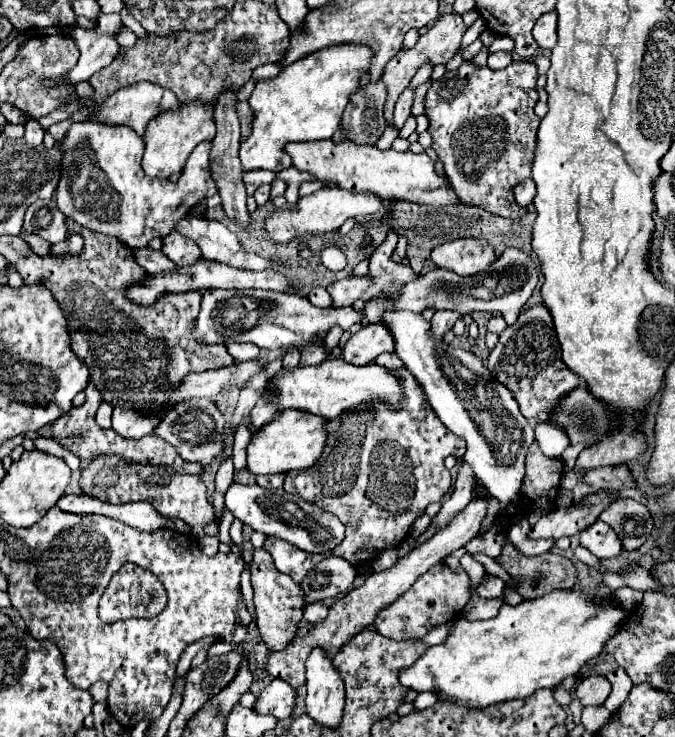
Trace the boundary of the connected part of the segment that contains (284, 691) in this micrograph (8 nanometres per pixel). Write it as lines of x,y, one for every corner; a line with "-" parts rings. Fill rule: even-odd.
273,680
269,686
265,686
253,706
255,712
271,714
279,720
289,718
293,714
293,708
295,708
295,690
283,680

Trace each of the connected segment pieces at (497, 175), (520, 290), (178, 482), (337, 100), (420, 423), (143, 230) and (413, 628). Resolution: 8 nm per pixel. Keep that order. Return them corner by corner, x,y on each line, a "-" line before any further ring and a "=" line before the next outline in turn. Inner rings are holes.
463,62
457,70
453,72
445,72
441,80
433,82
431,88
427,90
427,100
425,100
425,116
429,118
429,132
433,134
433,150
437,152
439,160
443,162
443,170
451,182
451,186
455,188
457,196
461,198
461,202
467,202
467,204
475,204
475,206
483,206
485,210
489,210
491,214
497,214
497,216
505,216
505,218
521,218
525,216
525,208
521,208
515,198
513,198
513,188
521,182
525,182
529,176
531,176
531,164
533,164
533,158
535,158
535,140
537,140
537,128
539,128
539,122
541,118
535,114
535,104
537,104
537,88
535,88
535,80
537,80
537,68
535,64
531,62
513,62
509,64
505,70
491,70
487,66
477,66
473,62
=
507,248
493,264
489,264
483,272
475,276
457,276
455,272
447,272
441,268
435,268
417,280
403,286
403,292
397,296
395,304
409,312
423,312
427,308
433,310
455,310
461,314
473,314
475,310
483,312
499,312
505,322
511,326
517,316
521,314
523,306
531,298
533,290
539,282
539,268
537,260
519,248
=
103,454
97,456
83,472
79,486
83,494
99,498
109,504
125,504
125,502
137,502
147,500
151,502
165,518
181,518
185,520
197,538
203,538
203,526
207,522
213,522
215,510
211,502
207,500
207,490
201,476
179,476
173,468
159,468
149,464
131,464
123,460
121,456
=
341,44
323,48
319,52
307,54
307,58
301,58
293,64
289,64
279,76
259,80
249,104
253,108
253,120
251,120
251,134
241,140
239,156
243,158
243,170
273,170
281,172
291,166
291,158
285,152
285,146
289,142
311,142
311,140
323,140
331,138
337,132
337,126
341,124
343,110
347,106
347,98
351,92
359,90
361,76
369,70
371,62
371,50
367,46
353,46
353,44
=
399,368
395,370
395,376
399,376
405,388
403,392
407,398
403,398
403,404
399,404
399,408
387,408
387,404
371,404
371,408
355,408
355,410
351,408
351,412
343,412
343,416
327,420
325,424
327,442
321,458
317,460
315,466
297,472
291,482
295,494
335,514
345,524
347,528
345,542
337,546
333,554
349,560
349,564
353,564
355,568
375,562
375,558
383,550
397,548
409,536
413,522
425,514
425,508
431,502
439,502
451,488
451,476
443,460
447,456
463,458
465,452
463,438
449,432
447,426
435,416
435,412
431,412
431,406
427,404
427,398
419,388
417,380
411,376
411,372
-
377,470
379,470
379,490
375,488
371,492
371,474
=
79,122
69,128
61,148
63,168
55,194
59,210
93,232
119,238
129,248
143,248
155,236
165,238
197,202
217,192
209,174
211,142
201,142
191,152
179,182
145,176
141,168
145,144
127,126
=
445,562
435,564
435,568
427,570
415,584
399,596
393,604
383,608
375,622
371,624
381,636
393,638
393,640
413,640
423,638
431,628
453,622
461,616
465,604
469,602
469,586
471,580
463,568
451,570

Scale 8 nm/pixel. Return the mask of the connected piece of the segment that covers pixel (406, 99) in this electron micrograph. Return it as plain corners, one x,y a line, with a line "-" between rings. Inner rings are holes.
407,88
407,92
403,92
403,96
399,96
397,106
395,106
395,112
393,112
393,126
395,128
401,128
405,124
405,120
409,118
411,104
413,104
413,94
415,92

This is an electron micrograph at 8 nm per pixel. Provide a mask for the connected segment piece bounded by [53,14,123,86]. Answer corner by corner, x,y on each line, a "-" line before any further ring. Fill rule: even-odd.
99,14
99,26
97,30
81,30
75,28
71,34
77,48
79,48
79,62
71,72
67,72
65,78
53,80
53,84
79,84
83,80
89,80
95,72
111,64
119,52
119,44
115,40
115,34
121,28
119,14

